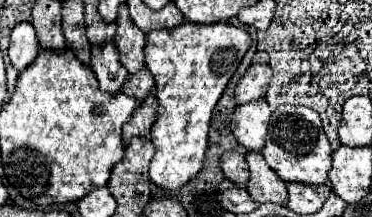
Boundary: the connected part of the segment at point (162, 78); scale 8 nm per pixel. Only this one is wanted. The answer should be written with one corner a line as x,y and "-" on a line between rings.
181,23
177,29
147,33
143,47
145,65
155,77
155,95
159,103
151,127
155,155
149,165
149,177
155,185
163,189
179,189
201,171
211,113
249,47
251,35
229,23

